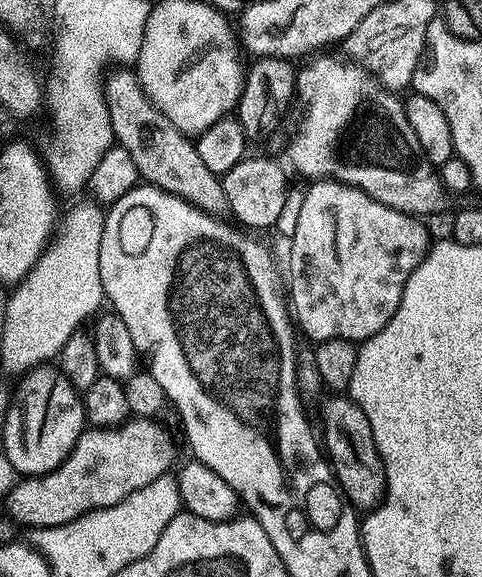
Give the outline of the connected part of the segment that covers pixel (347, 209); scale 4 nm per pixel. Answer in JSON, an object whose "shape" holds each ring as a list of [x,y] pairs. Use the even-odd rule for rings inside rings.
{"shape":[[[327,178],[315,180],[309,186],[311,188],[307,190],[306,197],[303,198],[302,205],[298,208],[298,217],[294,220],[294,237],[290,240],[290,296],[288,292],[288,304],[292,309],[293,319],[298,328],[302,327],[303,334],[310,339],[310,342],[327,340],[328,338],[344,338],[355,342],[367,340],[372,338],[372,334],[384,330],[384,326],[392,318],[392,314],[396,314],[396,310],[400,306],[400,298],[404,294],[404,286],[410,275],[416,270],[416,266],[420,266],[420,262],[430,251],[432,239],[430,240],[425,226],[422,225],[425,223],[419,217],[410,216],[407,212],[384,206],[380,202],[376,202],[366,192],[362,192],[359,188],[353,188],[351,184]]]}

